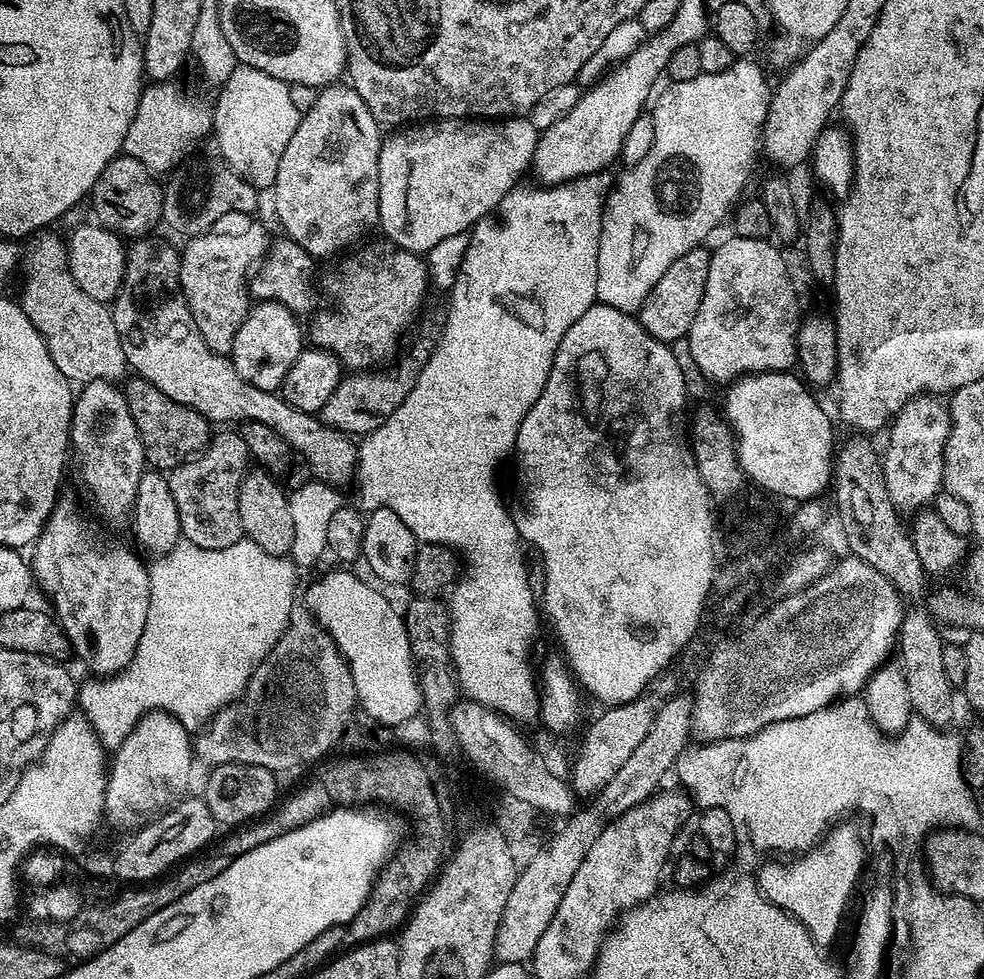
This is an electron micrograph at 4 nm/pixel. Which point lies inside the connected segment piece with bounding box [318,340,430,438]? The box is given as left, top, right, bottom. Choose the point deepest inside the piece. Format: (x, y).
(362, 400)

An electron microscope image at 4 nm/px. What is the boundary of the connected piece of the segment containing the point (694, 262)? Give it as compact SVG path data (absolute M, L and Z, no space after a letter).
M701 246L682 254L678 262L666 269L666 274L658 278L658 282L646 294L642 306L638 310L638 319L645 330L654 338L665 342L683 341L687 337L690 326L694 322L694 314L698 314L698 306L702 306L702 294L706 294L706 274L710 274L710 258L712 252Z

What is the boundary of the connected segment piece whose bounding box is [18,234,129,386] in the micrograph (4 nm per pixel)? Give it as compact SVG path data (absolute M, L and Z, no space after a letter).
M48 234L37 235L22 256L24 289L18 295L21 310L34 322L34 330L42 334L54 366L58 366L73 385L83 386L95 380L123 381L129 367L126 354L122 354L111 307L90 298L74 282L67 264L67 243L56 236L44 235Z

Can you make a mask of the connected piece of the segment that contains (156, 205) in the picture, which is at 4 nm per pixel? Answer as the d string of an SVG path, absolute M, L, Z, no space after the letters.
M115 156L98 174L98 182L94 182L90 193L92 212L97 221L121 238L144 238L156 227L161 227L163 221L163 200L165 189L161 182L138 158Z

